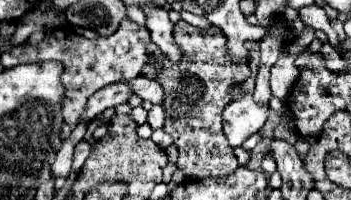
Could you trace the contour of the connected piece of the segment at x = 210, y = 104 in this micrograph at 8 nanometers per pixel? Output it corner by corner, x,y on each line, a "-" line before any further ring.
184,21
174,25
174,39
184,51
184,59
180,63
168,63
168,57
156,47
148,43
148,63
158,65
158,75
154,77
164,87
164,131
174,137
174,145
178,147
176,167
184,173
186,179
206,179
206,177
226,177
236,171
238,161
224,139
222,133
222,111
228,103
232,103
230,89
238,83
244,83
250,77
250,69
240,69
242,63
228,59
228,49
224,43
224,33
218,27
196,29

